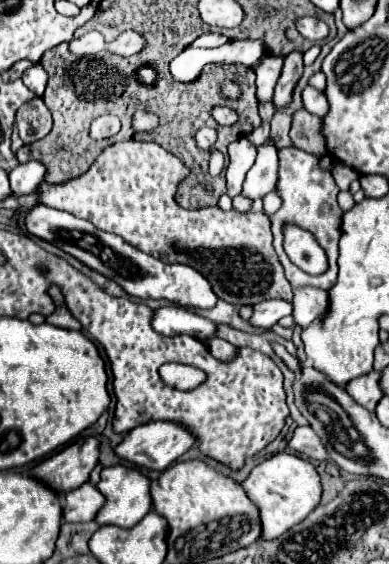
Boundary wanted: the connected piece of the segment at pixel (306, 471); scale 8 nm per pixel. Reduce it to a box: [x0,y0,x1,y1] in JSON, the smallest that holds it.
[242,454,322,540]

